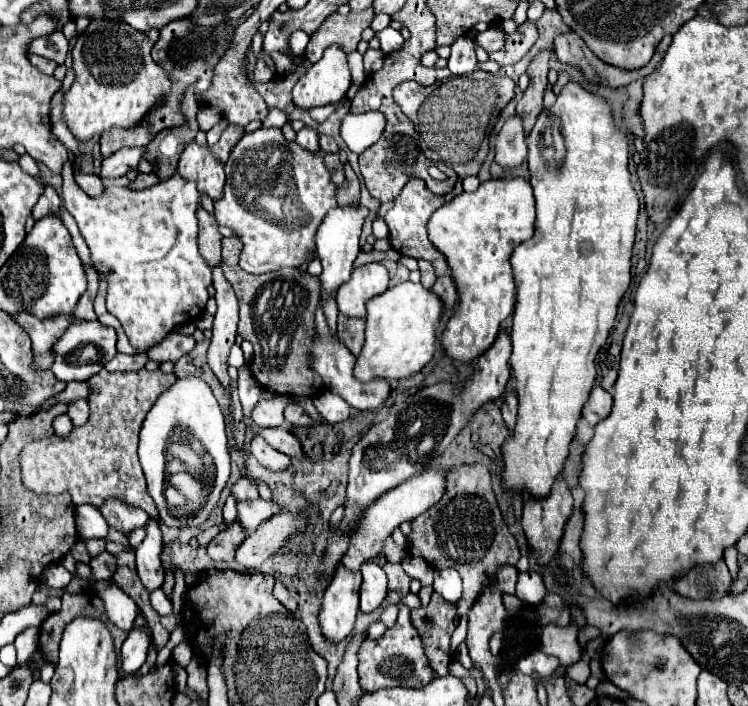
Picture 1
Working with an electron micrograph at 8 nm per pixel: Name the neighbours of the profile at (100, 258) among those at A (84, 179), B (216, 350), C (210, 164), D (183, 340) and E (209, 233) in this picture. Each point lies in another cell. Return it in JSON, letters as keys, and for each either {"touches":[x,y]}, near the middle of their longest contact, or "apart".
{"A":{"touches":[83,189]},"B":{"touches":[212,276]},"C":{"touches":[190,179]},"D":{"touches":[162,340]},"E":{"touches":[197,241]}}

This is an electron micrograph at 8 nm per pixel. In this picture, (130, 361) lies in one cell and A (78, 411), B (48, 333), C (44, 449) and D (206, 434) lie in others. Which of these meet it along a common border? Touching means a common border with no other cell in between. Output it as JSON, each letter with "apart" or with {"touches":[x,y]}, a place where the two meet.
{"A":"apart","B":"apart","C":{"touches":[123,371]},"D":"apart"}

